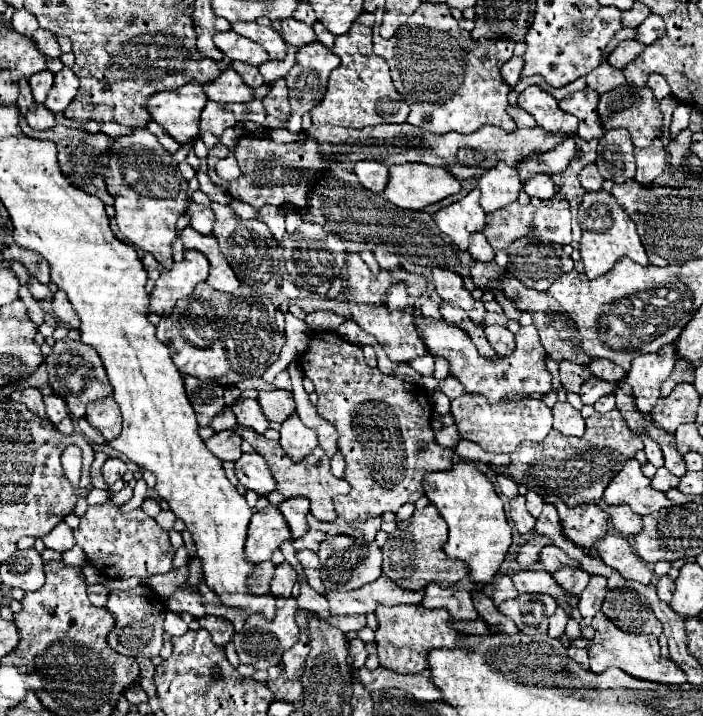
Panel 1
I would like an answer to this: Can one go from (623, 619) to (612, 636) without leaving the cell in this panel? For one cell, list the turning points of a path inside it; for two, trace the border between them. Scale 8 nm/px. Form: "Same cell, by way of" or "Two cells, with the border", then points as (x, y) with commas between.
Two cells, with the border (601, 610), (622, 631), (652, 634), (658, 638)

